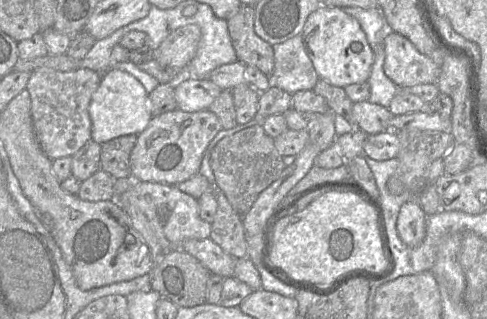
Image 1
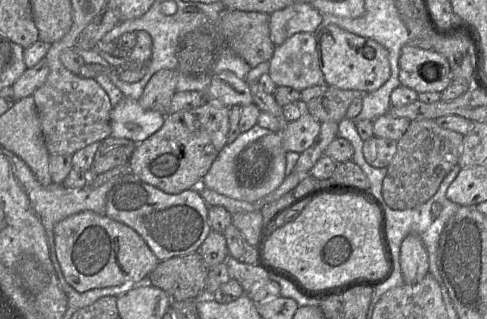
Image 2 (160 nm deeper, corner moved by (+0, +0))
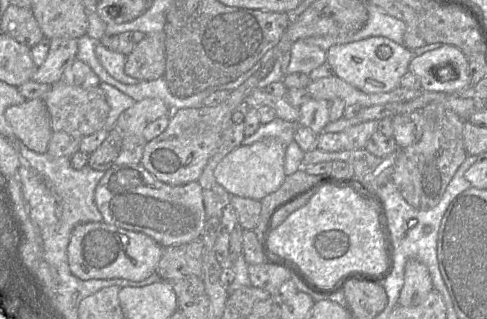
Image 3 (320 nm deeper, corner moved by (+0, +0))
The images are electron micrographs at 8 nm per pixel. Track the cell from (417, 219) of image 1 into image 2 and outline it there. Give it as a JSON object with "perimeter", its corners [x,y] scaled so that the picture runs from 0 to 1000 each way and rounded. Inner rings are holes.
{"perimeter":[[[840,734],[828,749],[821,831],[832,890],[860,887],[881,856],[877,784],[854,734]]]}

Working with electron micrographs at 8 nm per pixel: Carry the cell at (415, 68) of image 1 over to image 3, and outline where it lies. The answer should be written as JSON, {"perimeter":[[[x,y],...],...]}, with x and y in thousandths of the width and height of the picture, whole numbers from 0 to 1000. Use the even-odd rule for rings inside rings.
{"perimeter":[[[934,144],[908,147],[850,179],[838,223],[860,241],[864,276],[879,288],[930,295],[967,266],[963,191]]]}

